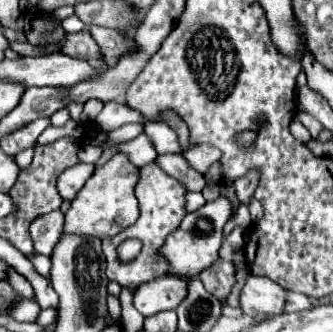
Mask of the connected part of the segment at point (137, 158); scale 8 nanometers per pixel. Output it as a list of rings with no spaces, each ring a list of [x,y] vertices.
[[[144,133],[138,135],[138,137],[132,139],[132,141],[122,143],[118,149],[120,149],[120,151],[130,159],[130,163],[134,163],[136,167],[142,167],[142,165],[146,165],[146,163],[152,163],[152,161],[158,157],[158,153],[154,151],[150,139],[148,139]]]

